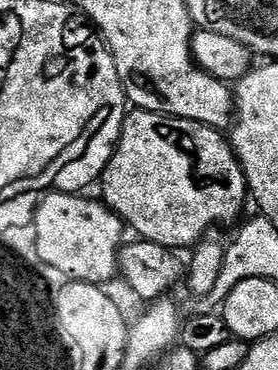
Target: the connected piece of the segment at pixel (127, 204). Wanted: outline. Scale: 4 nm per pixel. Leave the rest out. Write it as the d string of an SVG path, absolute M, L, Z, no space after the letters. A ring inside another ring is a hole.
M139 108L126 116L113 158L101 172L100 185L100 200L128 228L130 225L140 240L159 243L174 251L196 246L212 225L235 220L245 205L245 197L247 201L245 172L224 132L182 117L168 117L165 113L149 113Z

